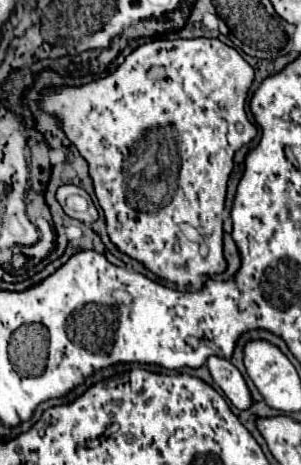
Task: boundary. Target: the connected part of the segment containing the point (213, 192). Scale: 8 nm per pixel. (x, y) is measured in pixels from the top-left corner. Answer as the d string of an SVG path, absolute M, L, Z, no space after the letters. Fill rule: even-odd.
M178 38L178 40L154 40L148 44L138 46L134 52L130 52L124 62L108 76L98 78L90 84L84 86L48 86L40 92L40 110L50 114L52 118L58 120L60 128L64 130L64 134L68 136L68 140L76 146L76 150L80 152L80 156L88 162L88 172L94 184L94 194L98 198L98 204L104 212L104 220L106 220L106 232L112 240L112 244L122 252L128 254L130 258L138 260L144 264L144 268L148 268L150 272L154 272L158 278L164 278L168 282L174 282L176 286L188 286L192 282L192 276L214 276L214 274L222 274L226 270L226 258L224 258L224 248L222 248L222 220L224 220L224 200L226 200L226 182L228 176L232 172L232 158L234 152L246 144L242 138L242 128L250 128L250 140L256 136L256 126L248 120L244 104L248 98L248 88L254 80L254 70L250 68L250 64L230 46L226 46L224 42L216 40L216 38ZM156 66L156 68L164 68L166 76L164 78L150 78L148 70ZM180 222L188 222L194 228L202 230L206 234L208 240L208 258L202 258L198 252L198 244L190 242L180 230L178 224Z

